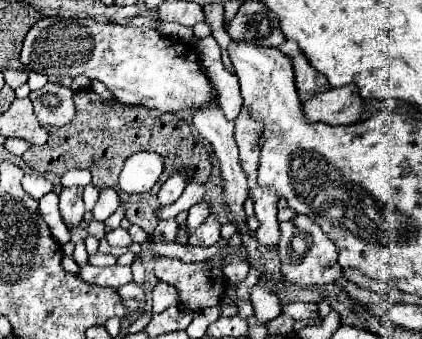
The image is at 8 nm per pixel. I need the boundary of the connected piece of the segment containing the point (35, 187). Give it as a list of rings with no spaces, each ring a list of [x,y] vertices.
[[[27,172],[27,174],[23,176],[23,180],[21,180],[21,186],[23,186],[23,190],[25,190],[31,198],[35,198],[35,200],[39,200],[43,194],[47,194],[47,192],[53,190],[53,184],[51,184],[45,176],[35,174],[35,172]]]

